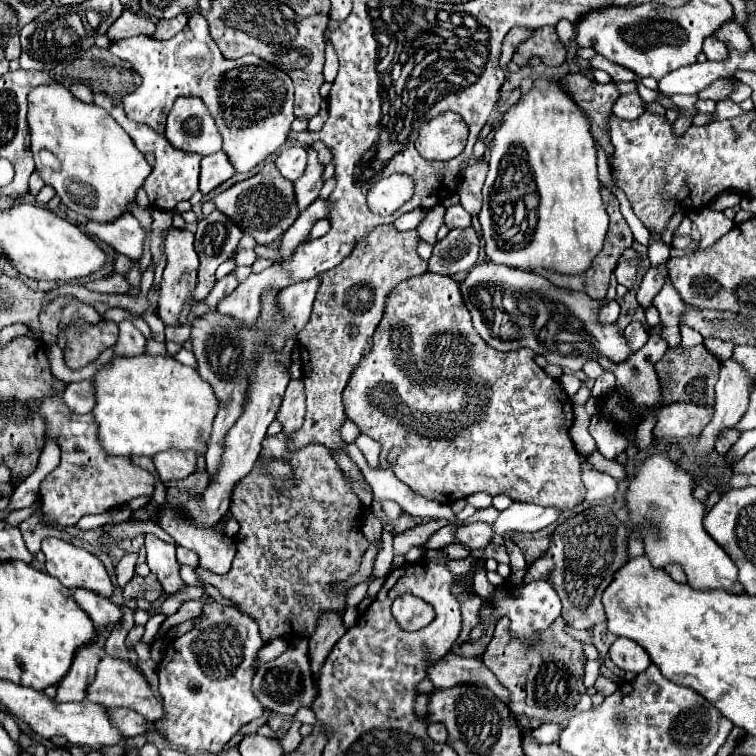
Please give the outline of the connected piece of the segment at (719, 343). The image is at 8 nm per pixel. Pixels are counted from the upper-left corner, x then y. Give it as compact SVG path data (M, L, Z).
M705 338L703 344L707 346L709 352L713 352L717 358L727 360L733 354L733 344L725 342L725 340L717 340L717 338Z

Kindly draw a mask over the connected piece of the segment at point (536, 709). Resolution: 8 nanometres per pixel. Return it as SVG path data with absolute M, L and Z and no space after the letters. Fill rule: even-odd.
M501 618L495 626L493 640L483 654L483 662L493 670L499 682L511 690L511 708L521 724L525 728L537 728L543 722L563 722L573 716L575 704L587 692L581 656L583 642L567 632L567 622L563 622L563 618L557 618L551 628L541 634L541 642L531 650L519 648L517 642L509 638L509 620Z

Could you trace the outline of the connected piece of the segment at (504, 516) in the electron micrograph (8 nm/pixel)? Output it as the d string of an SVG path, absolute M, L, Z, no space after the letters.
M513 502L507 510L503 510L499 514L493 528L495 528L495 534L505 534L507 530L537 532L537 530L551 526L561 514L565 514L565 510L557 510L557 508L551 508L551 506L543 508L543 506L527 504L527 502L525 504Z

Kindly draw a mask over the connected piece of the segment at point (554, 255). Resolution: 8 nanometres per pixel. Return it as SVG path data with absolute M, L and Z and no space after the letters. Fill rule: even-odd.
M537 80L533 84L533 88L529 90L529 94L521 96L521 100L507 110L505 122L503 126L495 132L495 146L491 148L491 162L489 162L489 174L483 186L483 206L479 212L479 222L481 222L481 238L485 242L485 254L491 262L495 264L505 264L511 268L521 268L521 270L557 270L559 274L579 274L585 272L593 258L601 252L601 246L605 244L605 234L609 230L609 214L605 210L603 198L601 198L601 182L597 178L597 150L595 147L595 140L589 132L589 122L583 116L581 108L565 96L565 92L555 84L555 80ZM531 210L537 210L537 222L531 222Z

